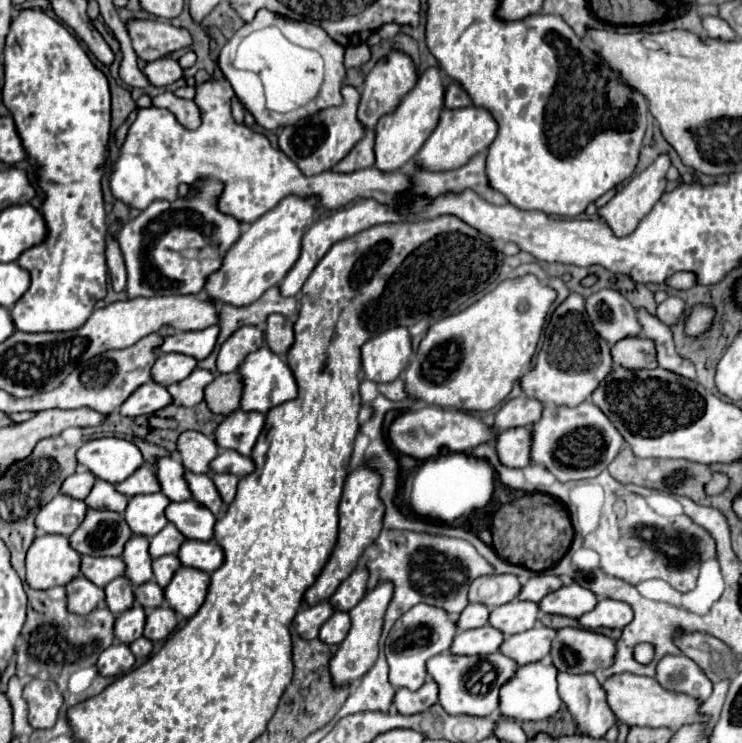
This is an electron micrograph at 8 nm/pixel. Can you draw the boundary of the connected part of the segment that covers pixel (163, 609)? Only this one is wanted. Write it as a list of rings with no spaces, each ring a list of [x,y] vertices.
[[[159,606],[147,614],[143,636],[149,640],[165,640],[177,626],[177,614],[169,606]]]

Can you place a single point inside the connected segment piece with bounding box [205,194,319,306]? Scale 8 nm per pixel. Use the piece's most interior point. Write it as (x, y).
(267, 250)

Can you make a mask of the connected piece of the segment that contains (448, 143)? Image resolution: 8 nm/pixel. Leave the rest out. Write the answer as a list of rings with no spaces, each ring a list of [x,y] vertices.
[[[467,106],[467,108],[457,108],[457,110],[445,108],[441,112],[441,120],[439,120],[435,132],[427,138],[423,148],[417,152],[415,164],[419,164],[427,170],[435,170],[435,172],[461,168],[475,154],[487,150],[491,146],[491,142],[495,140],[495,136],[497,136],[497,122],[489,110],[479,108],[479,106]]]

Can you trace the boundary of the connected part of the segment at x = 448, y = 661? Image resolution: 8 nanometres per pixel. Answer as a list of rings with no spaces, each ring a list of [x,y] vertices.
[[[443,652],[427,662],[427,670],[439,686],[439,704],[447,714],[489,716],[499,708],[499,688],[515,676],[517,662],[501,652],[487,654],[487,656],[455,656]]]

